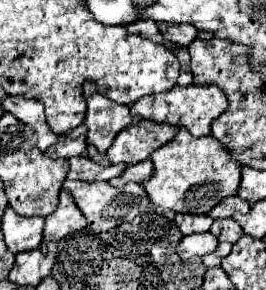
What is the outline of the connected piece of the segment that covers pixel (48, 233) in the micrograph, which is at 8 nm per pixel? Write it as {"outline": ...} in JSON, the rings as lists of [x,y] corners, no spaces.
{"outline":[[[61,189],[59,207],[55,209],[55,213],[51,213],[45,219],[45,237],[41,243],[41,251],[47,253],[49,241],[59,241],[73,231],[81,231],[85,225],[87,225],[87,221],[83,217],[83,213],[79,211],[79,207],[73,203],[71,193],[67,189]]]}

